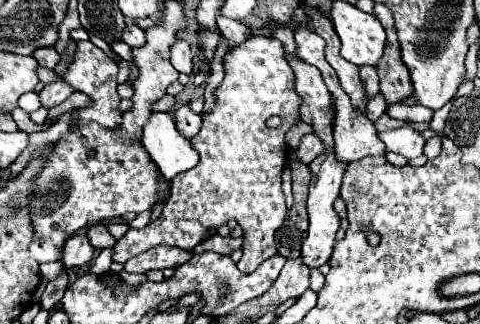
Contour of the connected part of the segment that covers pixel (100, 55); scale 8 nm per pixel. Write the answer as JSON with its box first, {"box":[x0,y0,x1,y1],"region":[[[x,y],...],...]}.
{"box":[29,41,159,263],"region":[[[91,41],[77,43],[75,57],[73,57],[67,73],[63,75],[63,81],[67,81],[75,91],[81,91],[81,93],[89,95],[93,99],[93,105],[85,107],[85,109],[79,109],[79,113],[73,121],[73,125],[79,127],[79,133],[69,129],[69,133],[65,133],[61,137],[59,147],[51,155],[45,169],[39,173],[37,193],[33,195],[33,199],[29,203],[31,217],[33,217],[33,227],[35,227],[35,237],[29,245],[29,251],[39,263],[57,261],[63,255],[65,241],[71,235],[75,235],[79,229],[83,229],[85,225],[93,225],[93,223],[103,221],[103,219],[119,217],[127,211],[143,213],[155,203],[155,193],[159,189],[157,177],[155,177],[155,171],[157,171],[155,167],[157,165],[149,159],[149,153],[143,149],[143,145],[139,141],[119,143],[119,141],[113,141],[111,135],[107,133],[107,129],[113,129],[121,123],[121,111],[117,109],[117,105],[119,105],[117,73],[119,73],[117,63],[103,49],[99,49]]]}

